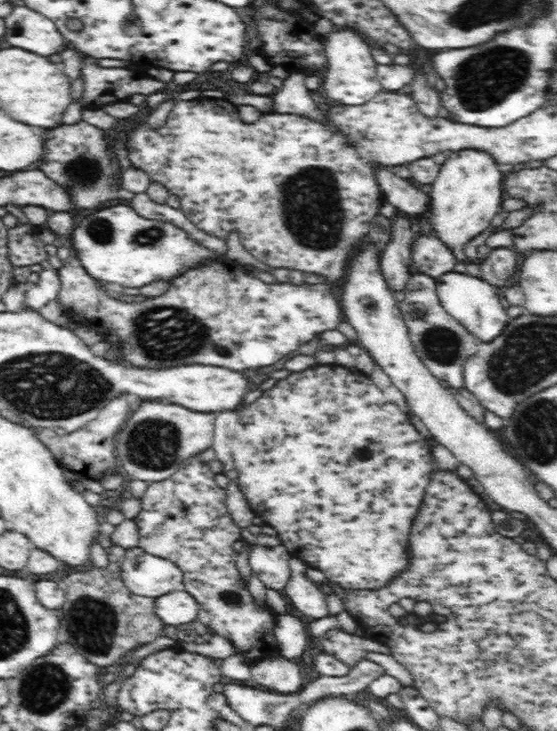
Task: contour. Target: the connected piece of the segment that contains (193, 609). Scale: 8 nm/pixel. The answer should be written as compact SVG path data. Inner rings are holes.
M174 591L155 599L155 610L164 625L175 628L198 621L198 601L189 593Z

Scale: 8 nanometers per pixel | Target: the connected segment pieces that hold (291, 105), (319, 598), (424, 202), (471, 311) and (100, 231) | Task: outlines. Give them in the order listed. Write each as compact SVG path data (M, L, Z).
M292 74L284 80L280 90L274 94L274 106L278 114L302 114L312 120L320 120L320 108L312 100L310 90L304 86L302 74Z
M290 556L290 578L283 588L292 602L290 610L307 621L329 616L326 597L320 586L308 577L308 566L304 560Z
M380 168L376 172L378 184L386 196L386 204L389 210L398 210L402 213L418 214L426 212L430 208L430 196L410 182L386 168Z
M455 271L444 274L435 280L441 305L474 336L482 341L490 341L494 340L498 334L502 334L511 318L506 314L504 306L500 304L494 286L490 286L488 282L474 278L470 274L460 274Z
M112 206L88 214L72 232L72 254L85 272L96 281L118 287L140 288L155 280L172 280L188 268L212 262L216 253L190 239L184 229L158 219L138 215L128 206Z

